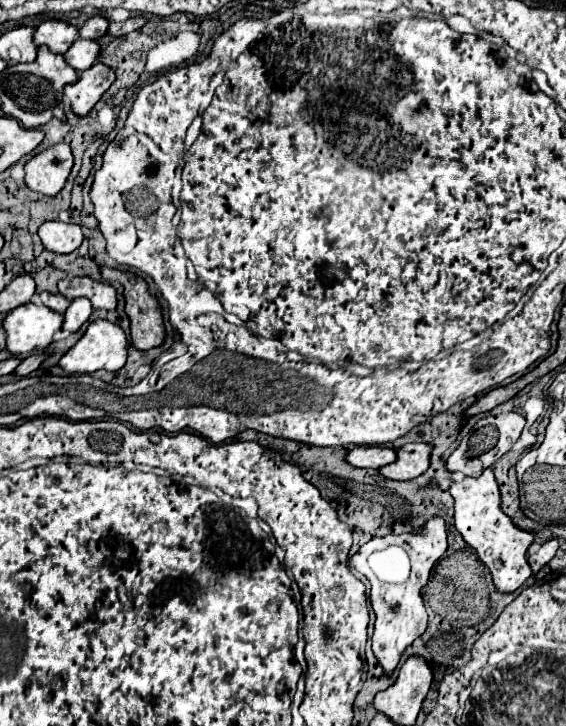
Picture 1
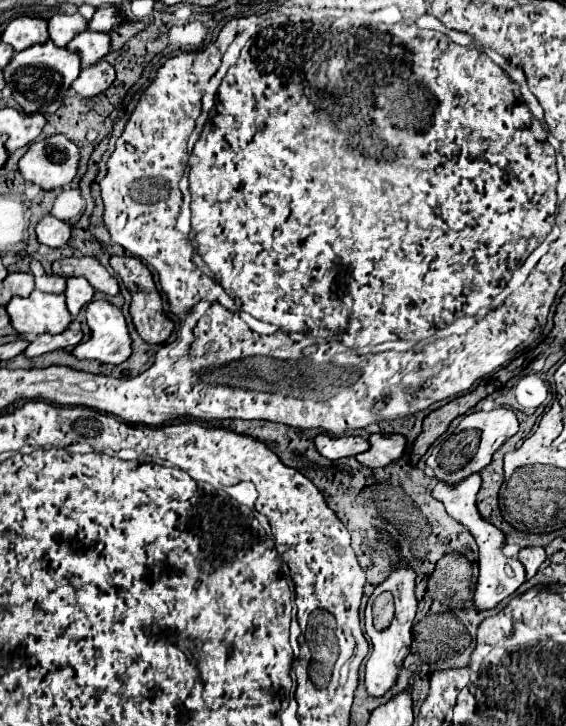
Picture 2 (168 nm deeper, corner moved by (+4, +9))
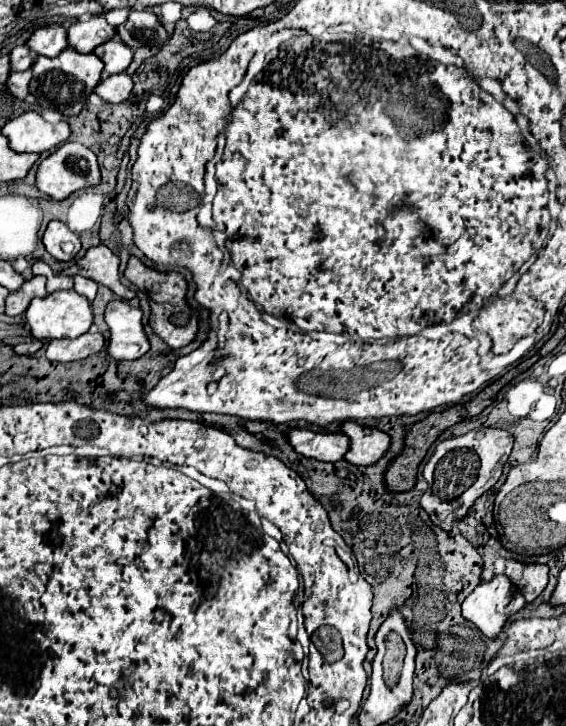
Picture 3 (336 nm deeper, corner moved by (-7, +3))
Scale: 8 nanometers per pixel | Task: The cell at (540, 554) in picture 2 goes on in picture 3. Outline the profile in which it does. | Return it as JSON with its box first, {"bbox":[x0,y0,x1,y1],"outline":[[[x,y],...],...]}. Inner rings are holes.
{"bbox":[505,560,549,602],"outline":[[[509,560],[505,576],[511,578],[515,586],[521,588],[527,602],[533,602],[547,586],[549,566],[547,564],[525,564],[519,560]]]}

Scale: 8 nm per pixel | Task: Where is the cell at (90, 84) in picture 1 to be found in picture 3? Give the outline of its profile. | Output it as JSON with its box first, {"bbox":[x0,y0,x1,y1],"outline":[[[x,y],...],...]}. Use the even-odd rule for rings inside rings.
{"bbox":[93,72,133,104],"outline":[[[121,72],[121,74],[105,76],[105,78],[99,82],[99,86],[95,86],[93,92],[95,92],[97,96],[101,96],[101,98],[103,98],[105,102],[109,102],[109,104],[119,104],[119,102],[123,102],[123,100],[129,98],[131,90],[133,90],[131,78],[129,78],[125,72]]]}

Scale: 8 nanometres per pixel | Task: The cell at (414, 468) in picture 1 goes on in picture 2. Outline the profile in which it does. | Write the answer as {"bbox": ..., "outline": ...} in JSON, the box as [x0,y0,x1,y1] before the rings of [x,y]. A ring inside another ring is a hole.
{"bbox":[356,434,406,468],"outline":[[[370,434],[368,442],[370,448],[356,456],[356,460],[364,466],[384,468],[386,464],[404,456],[406,438],[400,434]]]}

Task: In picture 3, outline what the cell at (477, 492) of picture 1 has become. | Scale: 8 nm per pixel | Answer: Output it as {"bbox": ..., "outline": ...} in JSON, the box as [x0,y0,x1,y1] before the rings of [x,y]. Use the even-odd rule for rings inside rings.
{"bbox":[463,574,525,638],"outline":[[[501,574],[489,582],[481,582],[463,602],[463,616],[473,622],[487,638],[503,638],[501,626],[509,618],[507,606],[515,602],[515,612],[525,606],[525,598],[511,586],[511,580]]]}

